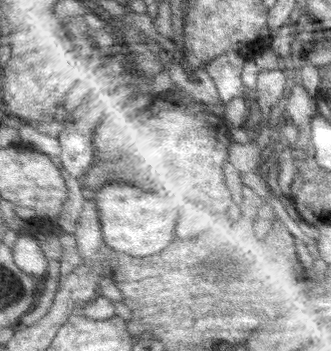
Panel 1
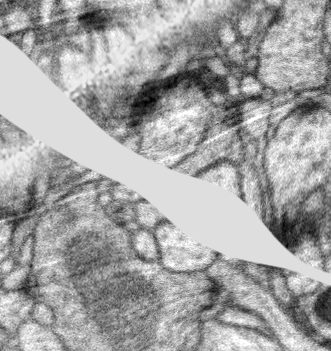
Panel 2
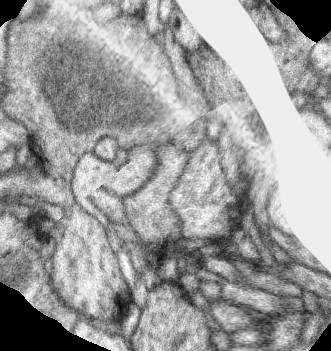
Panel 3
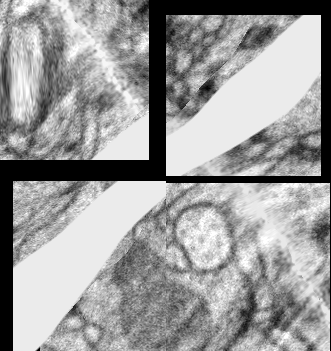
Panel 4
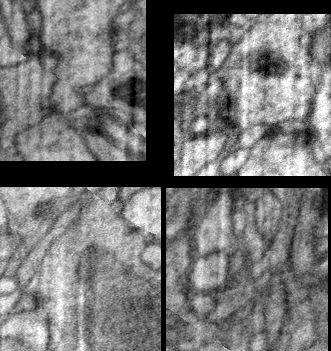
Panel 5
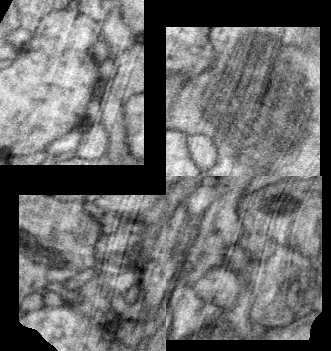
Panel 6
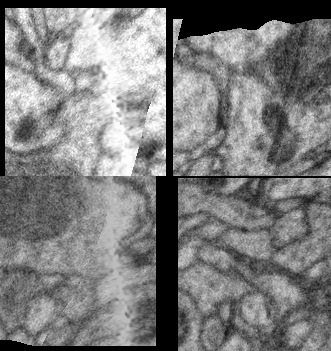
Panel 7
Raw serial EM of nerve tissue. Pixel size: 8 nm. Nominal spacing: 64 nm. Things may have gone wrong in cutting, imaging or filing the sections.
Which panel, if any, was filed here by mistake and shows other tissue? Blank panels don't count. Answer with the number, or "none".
none

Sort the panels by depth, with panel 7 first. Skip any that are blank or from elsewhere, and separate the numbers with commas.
7, 6, 5, 4, 3, 2, 1

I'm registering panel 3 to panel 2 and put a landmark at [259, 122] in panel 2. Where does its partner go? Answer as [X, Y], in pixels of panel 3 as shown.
[129, 251]

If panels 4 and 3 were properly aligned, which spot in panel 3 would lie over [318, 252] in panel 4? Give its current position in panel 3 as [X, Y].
[1, 250]

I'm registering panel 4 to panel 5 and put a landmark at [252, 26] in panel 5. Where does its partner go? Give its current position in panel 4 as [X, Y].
[212, 39]

